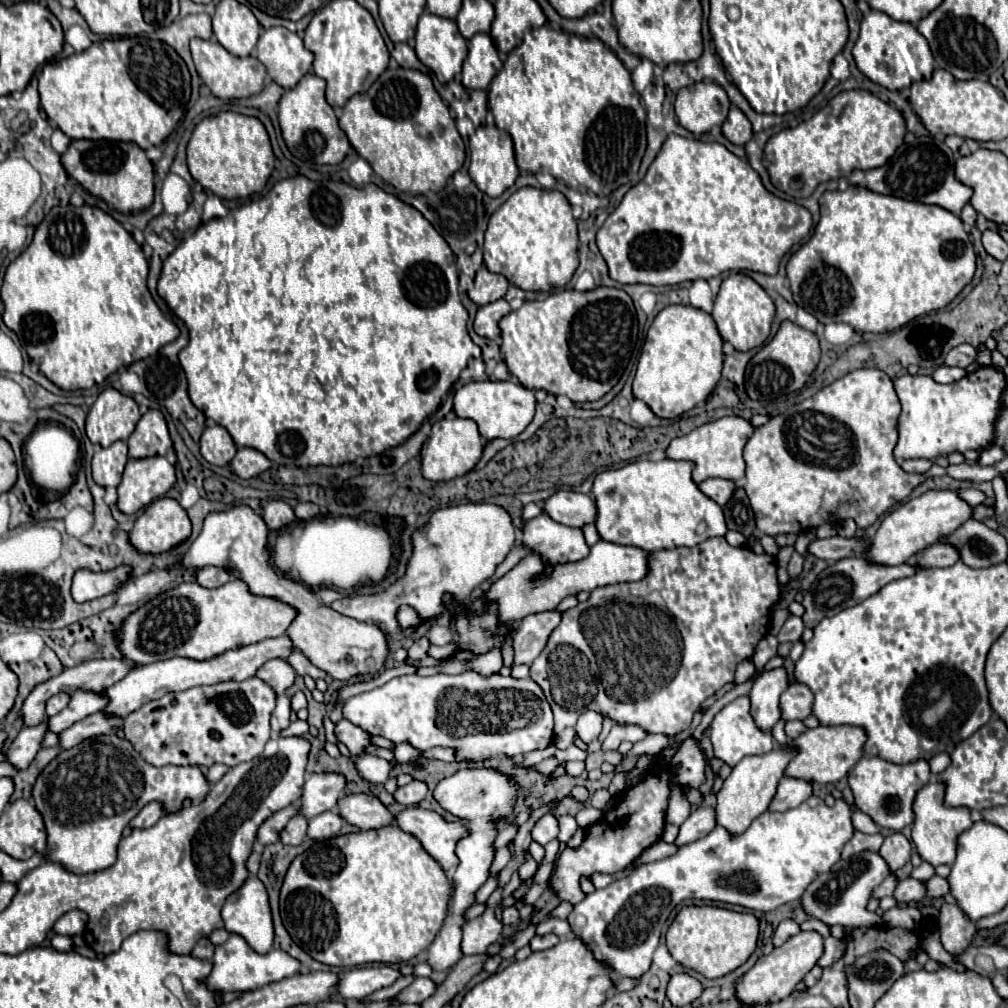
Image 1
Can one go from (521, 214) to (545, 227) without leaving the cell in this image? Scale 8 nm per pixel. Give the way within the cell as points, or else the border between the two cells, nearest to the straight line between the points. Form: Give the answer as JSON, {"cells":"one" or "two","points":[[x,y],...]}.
{"cells":"one","points":[[537,217]]}

